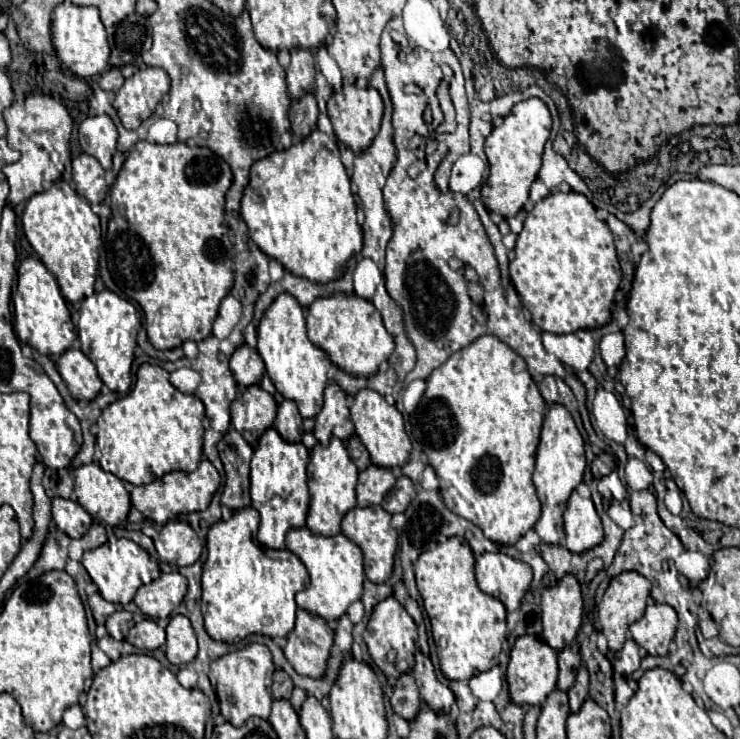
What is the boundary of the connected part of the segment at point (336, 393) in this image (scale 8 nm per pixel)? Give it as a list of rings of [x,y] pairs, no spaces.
[[[329,383],[325,387],[325,403],[321,413],[315,417],[315,429],[313,435],[321,445],[327,445],[331,437],[339,437],[347,441],[353,433],[353,421],[349,417],[349,407],[347,407],[347,393],[339,389],[337,383]]]

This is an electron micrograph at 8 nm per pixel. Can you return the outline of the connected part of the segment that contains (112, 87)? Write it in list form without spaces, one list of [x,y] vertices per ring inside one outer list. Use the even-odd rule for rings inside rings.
[[[111,67],[107,73],[103,73],[101,77],[99,77],[99,87],[101,89],[109,89],[109,91],[117,91],[121,85],[123,85],[123,75],[121,75],[121,69],[117,69],[117,67]]]

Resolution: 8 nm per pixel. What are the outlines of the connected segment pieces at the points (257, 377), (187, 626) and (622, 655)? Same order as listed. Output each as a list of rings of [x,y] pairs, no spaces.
[[[243,343],[231,355],[231,371],[233,371],[235,381],[241,385],[241,389],[245,389],[245,387],[261,381],[265,365],[263,365],[263,359],[257,353],[257,349]]]
[[[175,615],[169,621],[165,653],[173,665],[185,665],[193,661],[197,653],[197,637],[191,627],[191,621],[187,621],[185,615]]]
[[[627,639],[623,649],[619,653],[615,653],[615,657],[613,657],[613,669],[617,673],[629,677],[633,671],[639,669],[639,661],[641,661],[641,657],[639,657],[637,643],[633,639]]]

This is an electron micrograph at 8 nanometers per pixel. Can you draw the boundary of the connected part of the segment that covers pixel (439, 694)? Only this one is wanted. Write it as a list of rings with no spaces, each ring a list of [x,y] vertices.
[[[421,651],[415,653],[415,667],[411,671],[411,675],[417,681],[421,699],[435,711],[449,711],[451,703],[455,701],[451,689],[447,689],[447,685],[443,685],[433,669],[433,663],[427,655],[423,655]]]

